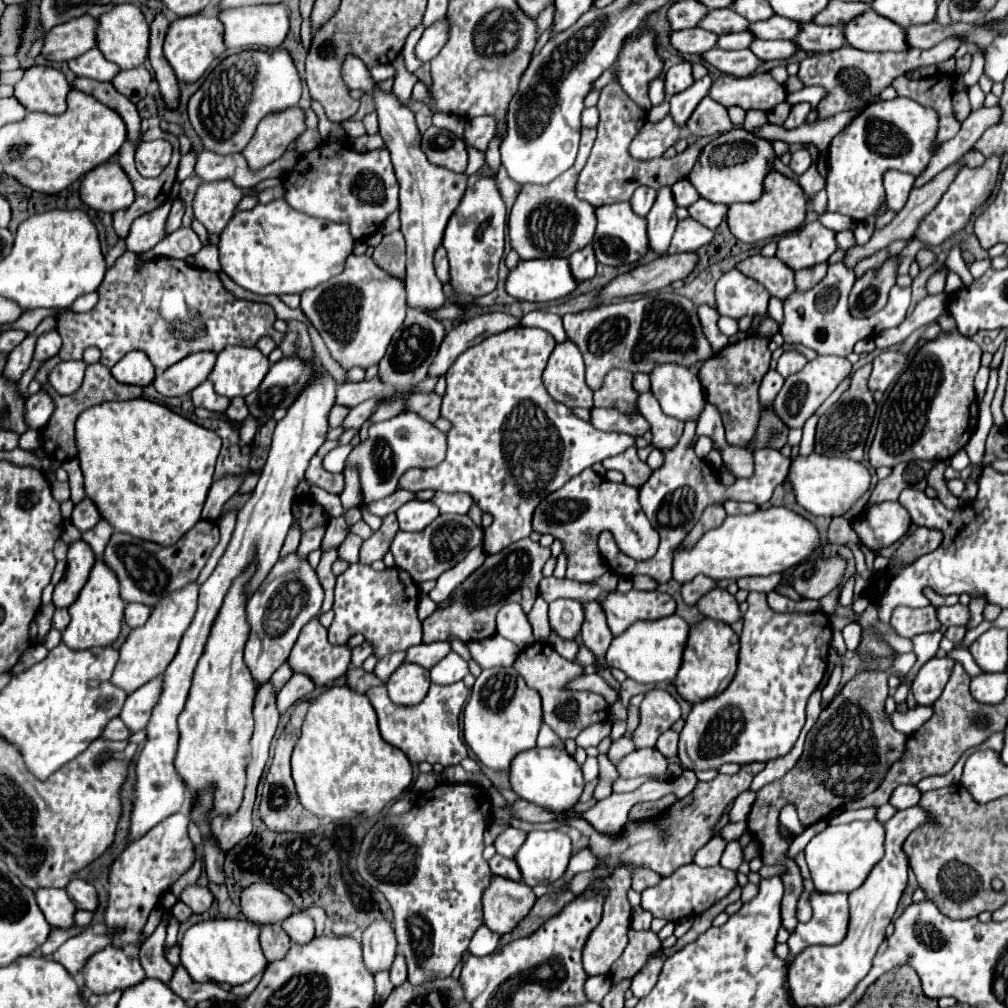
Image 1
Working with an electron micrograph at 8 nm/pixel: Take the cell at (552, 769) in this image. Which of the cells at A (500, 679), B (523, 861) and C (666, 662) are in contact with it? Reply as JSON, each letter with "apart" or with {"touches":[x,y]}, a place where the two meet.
{"A":{"touches":[517,754]},"B":"apart","C":"apart"}

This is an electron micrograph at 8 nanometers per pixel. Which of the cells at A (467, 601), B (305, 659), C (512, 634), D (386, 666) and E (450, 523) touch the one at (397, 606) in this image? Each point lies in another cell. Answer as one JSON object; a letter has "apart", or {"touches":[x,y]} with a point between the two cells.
{"A":{"touches":[422,631]},"B":{"touches":[333,643]},"C":"apart","D":{"touches":[391,653]},"E":{"touches":[407,573]}}

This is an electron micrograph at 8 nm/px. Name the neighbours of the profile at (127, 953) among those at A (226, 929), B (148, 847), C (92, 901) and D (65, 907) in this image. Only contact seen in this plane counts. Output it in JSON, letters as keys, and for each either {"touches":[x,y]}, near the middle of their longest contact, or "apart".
{"A":"apart","B":{"touches":[126,943]},"C":"apart","D":"apart"}

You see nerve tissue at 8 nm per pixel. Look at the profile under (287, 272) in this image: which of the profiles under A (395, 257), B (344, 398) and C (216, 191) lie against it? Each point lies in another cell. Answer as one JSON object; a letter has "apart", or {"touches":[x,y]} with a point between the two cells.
{"A":"apart","B":"apart","C":{"touches":[228,222]}}

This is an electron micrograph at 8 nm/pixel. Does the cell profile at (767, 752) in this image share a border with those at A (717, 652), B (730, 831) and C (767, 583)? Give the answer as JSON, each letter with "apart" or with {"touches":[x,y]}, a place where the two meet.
{"A":{"touches":[730,681]},"B":"apart","C":{"touches":[758,591]}}

